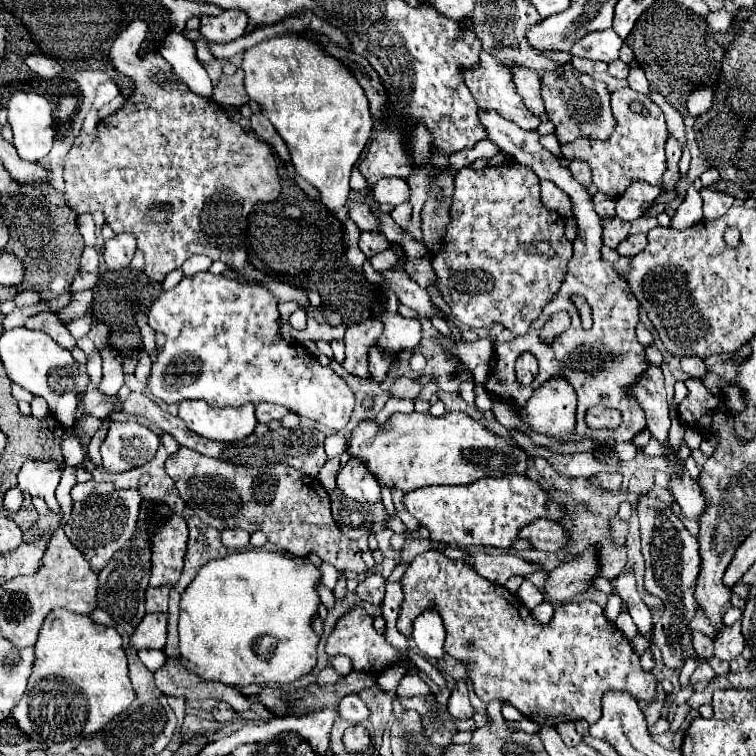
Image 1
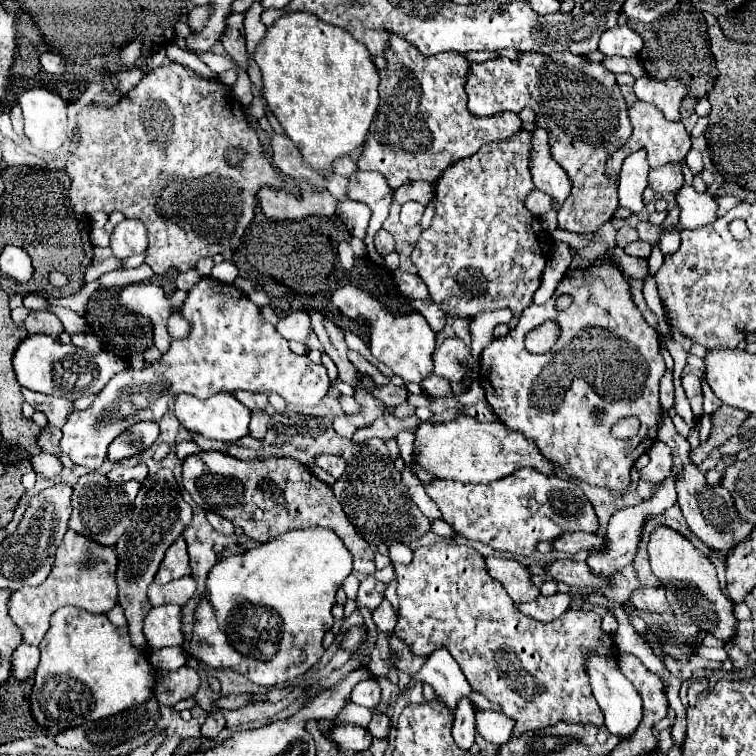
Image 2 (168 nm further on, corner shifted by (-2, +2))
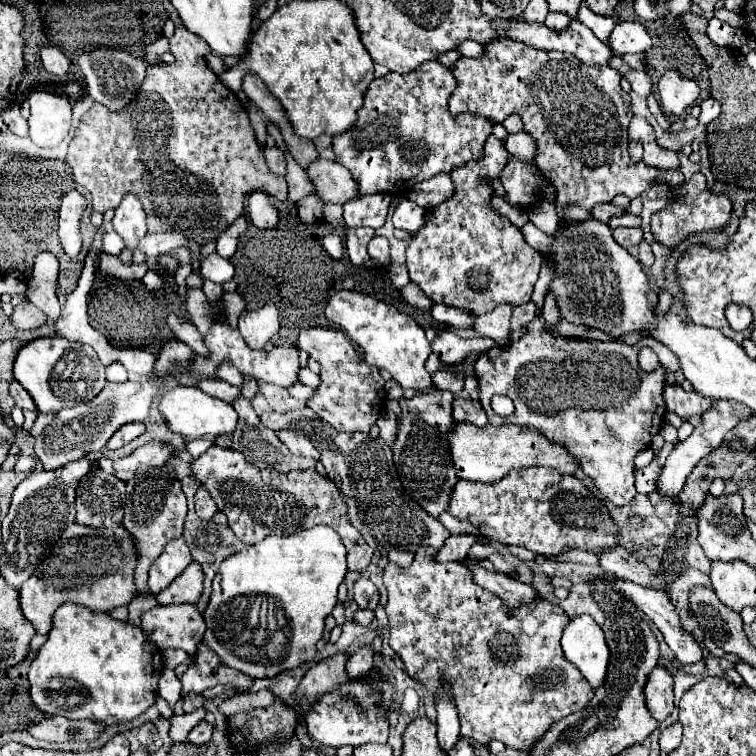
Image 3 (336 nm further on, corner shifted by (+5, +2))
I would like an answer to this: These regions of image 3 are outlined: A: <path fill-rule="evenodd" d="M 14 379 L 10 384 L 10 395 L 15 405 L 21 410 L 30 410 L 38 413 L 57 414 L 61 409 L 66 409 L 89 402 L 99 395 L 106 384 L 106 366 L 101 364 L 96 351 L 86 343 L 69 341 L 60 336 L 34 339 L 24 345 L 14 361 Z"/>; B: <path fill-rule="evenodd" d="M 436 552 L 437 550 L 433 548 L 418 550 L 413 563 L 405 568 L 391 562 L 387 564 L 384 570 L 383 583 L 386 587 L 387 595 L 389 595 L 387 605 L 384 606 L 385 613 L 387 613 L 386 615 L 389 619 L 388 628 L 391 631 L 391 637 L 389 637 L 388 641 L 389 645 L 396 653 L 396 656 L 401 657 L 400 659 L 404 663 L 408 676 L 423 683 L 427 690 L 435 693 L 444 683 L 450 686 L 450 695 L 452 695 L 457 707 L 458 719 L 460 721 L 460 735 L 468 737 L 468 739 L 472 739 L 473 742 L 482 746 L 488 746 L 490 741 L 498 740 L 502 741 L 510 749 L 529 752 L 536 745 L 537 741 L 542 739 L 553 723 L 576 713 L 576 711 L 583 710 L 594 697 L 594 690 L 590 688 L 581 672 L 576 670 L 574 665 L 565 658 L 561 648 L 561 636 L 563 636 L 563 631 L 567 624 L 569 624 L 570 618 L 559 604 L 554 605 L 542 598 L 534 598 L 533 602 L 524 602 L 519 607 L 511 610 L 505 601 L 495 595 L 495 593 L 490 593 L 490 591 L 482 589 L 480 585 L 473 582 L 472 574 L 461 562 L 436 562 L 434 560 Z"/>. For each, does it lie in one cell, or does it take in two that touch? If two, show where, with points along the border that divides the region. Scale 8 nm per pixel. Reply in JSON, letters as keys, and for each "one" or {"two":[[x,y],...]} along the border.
{"A":{"two":[[14,379],[26,390],[37,411]]},"B":"one"}

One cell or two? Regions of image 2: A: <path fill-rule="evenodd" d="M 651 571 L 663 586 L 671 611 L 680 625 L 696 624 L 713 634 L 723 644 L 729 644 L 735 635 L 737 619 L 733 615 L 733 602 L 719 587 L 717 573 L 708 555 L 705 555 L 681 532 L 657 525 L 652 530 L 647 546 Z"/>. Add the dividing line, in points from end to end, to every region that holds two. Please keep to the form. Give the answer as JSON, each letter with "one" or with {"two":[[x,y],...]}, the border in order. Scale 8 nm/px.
{"A":"one"}

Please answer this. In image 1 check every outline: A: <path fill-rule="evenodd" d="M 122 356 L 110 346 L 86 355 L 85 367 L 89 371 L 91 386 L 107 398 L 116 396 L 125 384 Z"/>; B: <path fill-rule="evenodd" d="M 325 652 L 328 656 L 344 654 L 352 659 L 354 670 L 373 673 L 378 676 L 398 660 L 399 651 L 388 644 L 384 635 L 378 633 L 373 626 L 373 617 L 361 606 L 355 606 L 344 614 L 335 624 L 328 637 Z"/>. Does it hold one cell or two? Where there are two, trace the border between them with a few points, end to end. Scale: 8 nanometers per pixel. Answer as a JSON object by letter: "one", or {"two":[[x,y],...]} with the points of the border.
{"A":{"two":[[101,350],[101,379],[98,382],[97,388]]},"B":"one"}

